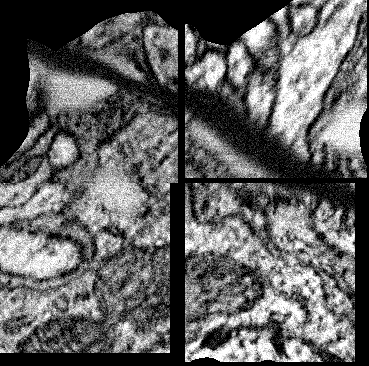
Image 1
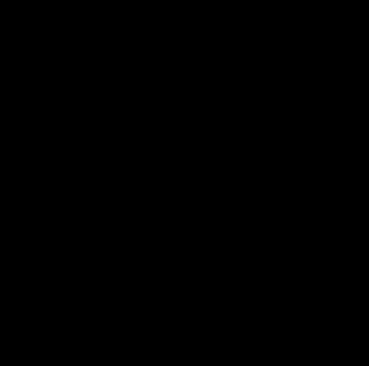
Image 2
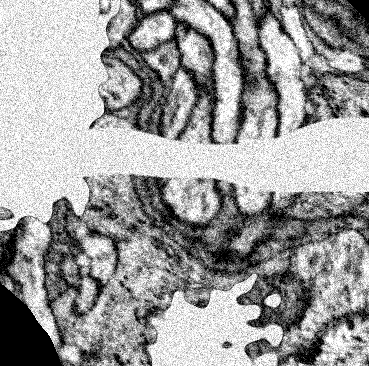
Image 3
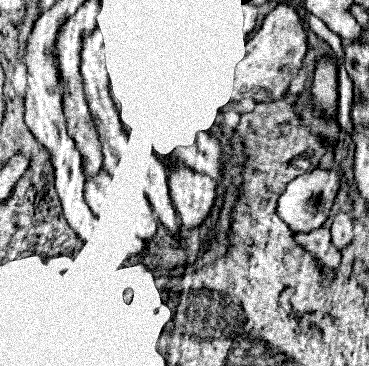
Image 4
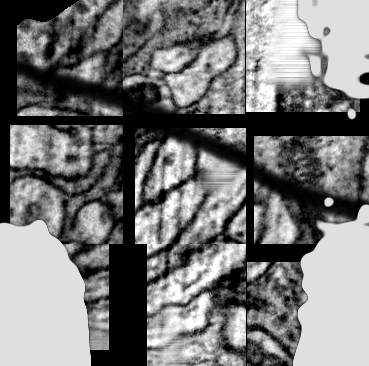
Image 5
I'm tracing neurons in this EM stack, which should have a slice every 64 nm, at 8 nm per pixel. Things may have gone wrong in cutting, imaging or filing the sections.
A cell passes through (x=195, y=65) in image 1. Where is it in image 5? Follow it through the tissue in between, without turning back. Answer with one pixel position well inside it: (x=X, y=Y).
(x=93, y=222)

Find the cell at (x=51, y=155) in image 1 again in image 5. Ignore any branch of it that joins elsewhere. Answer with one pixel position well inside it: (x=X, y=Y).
(x=166, y=60)

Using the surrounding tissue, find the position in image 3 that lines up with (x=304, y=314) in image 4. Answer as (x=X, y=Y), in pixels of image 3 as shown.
(x=136, y=342)

